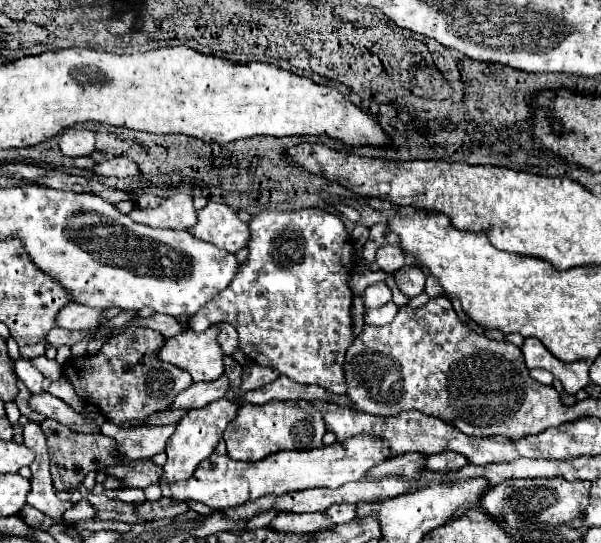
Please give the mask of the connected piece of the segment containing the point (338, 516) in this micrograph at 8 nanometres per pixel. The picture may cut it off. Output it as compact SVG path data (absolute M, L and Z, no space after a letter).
M336 503L336 505L332 505L330 509L326 509L324 511L336 525L338 523L348 523L348 521L352 521L354 519L354 515L356 515L356 505L350 505L350 503Z

